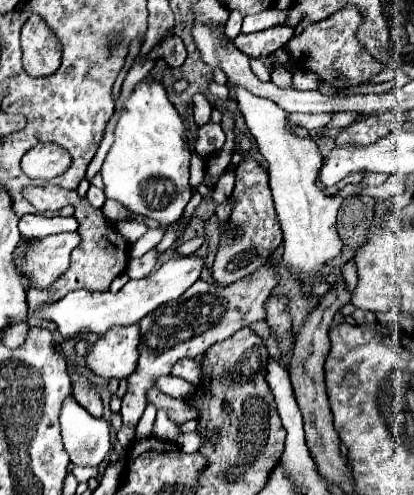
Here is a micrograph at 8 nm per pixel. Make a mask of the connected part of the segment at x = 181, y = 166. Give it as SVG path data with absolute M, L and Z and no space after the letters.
M146 76L134 86L118 114L114 144L102 164L104 194L134 214L172 224L182 216L192 198L188 184L190 154L178 110L168 100L162 82L154 80L154 76Z

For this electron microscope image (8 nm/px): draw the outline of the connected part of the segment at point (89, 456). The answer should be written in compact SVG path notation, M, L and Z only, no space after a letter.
M72 394L62 402L60 428L64 450L74 466L98 466L112 450L110 424L104 418L92 418Z

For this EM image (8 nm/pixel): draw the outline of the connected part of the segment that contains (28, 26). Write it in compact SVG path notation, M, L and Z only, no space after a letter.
M30 16L21 30L20 44L24 71L34 78L56 72L62 62L62 44L40 16Z

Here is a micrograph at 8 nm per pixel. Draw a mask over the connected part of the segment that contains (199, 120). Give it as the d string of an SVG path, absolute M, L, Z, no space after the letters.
M202 92L194 94L194 122L196 122L198 126L208 124L210 112L212 112L212 104L208 102L208 98L206 98Z

